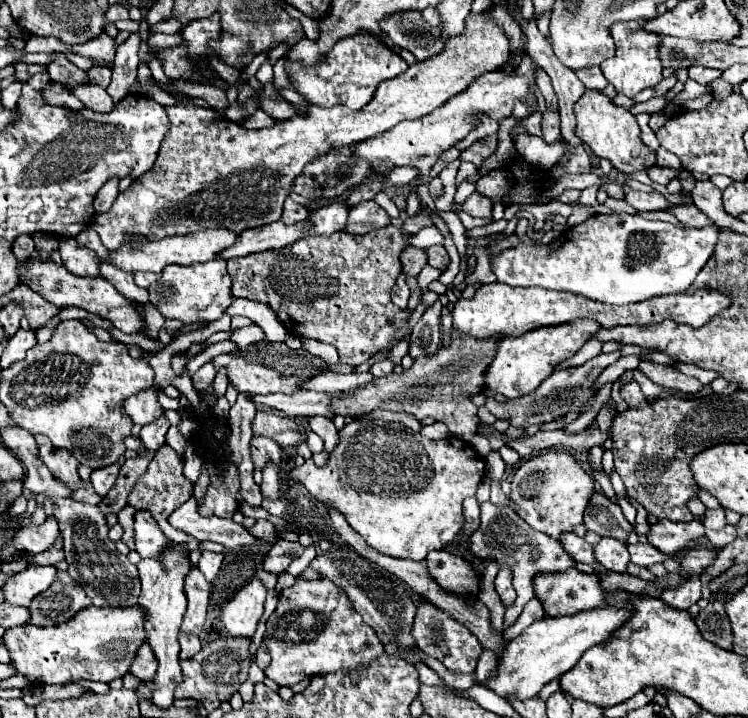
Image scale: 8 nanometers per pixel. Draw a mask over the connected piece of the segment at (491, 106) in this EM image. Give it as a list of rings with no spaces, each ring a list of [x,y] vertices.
[[[524,54],[524,60],[520,68],[516,68],[516,72],[504,74],[498,70],[498,72],[484,74],[476,82],[472,82],[468,90],[450,98],[444,106],[440,106],[432,114],[426,114],[418,120],[400,122],[394,128],[386,130],[384,134],[378,134],[374,138],[354,144],[354,156],[350,158],[350,164],[356,160],[390,160],[396,166],[416,166],[420,174],[426,176],[430,168],[436,164],[438,156],[444,150],[452,148],[456,142],[460,142],[478,124],[474,112],[486,112],[494,120],[512,116],[514,100],[524,100],[530,94],[528,84],[536,80],[534,74],[536,74],[536,62],[528,54]]]

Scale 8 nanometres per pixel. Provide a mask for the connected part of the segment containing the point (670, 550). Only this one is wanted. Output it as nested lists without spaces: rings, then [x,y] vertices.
[[[658,520],[648,530],[648,542],[658,548],[662,554],[676,554],[704,538],[704,526],[698,520],[692,522],[672,522],[672,520]]]

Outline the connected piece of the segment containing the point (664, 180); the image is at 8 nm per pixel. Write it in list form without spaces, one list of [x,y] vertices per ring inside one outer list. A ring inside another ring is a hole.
[[[654,166],[654,168],[650,168],[650,170],[648,170],[648,176],[650,176],[650,180],[652,180],[652,182],[666,186],[672,178],[676,178],[676,170],[672,170],[672,168],[658,168],[658,166]]]

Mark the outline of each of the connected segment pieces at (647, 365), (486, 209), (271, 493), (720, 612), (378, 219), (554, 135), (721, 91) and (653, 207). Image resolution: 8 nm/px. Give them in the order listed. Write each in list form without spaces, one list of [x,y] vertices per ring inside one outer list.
[[[642,362],[640,372],[644,376],[648,376],[654,384],[662,386],[662,388],[672,388],[672,390],[680,390],[680,392],[688,392],[688,394],[694,394],[694,392],[702,390],[702,382],[698,382],[696,378],[684,376],[682,372],[678,372],[672,366],[662,366],[662,364],[654,364],[654,362]]]
[[[474,192],[462,206],[464,212],[468,212],[470,216],[480,216],[480,218],[492,218],[492,202],[484,196],[480,196],[478,192]]]
[[[266,464],[262,468],[262,496],[264,498],[270,498],[270,500],[276,500],[278,498],[278,466],[276,464]]]
[[[718,600],[710,602],[704,610],[700,610],[700,614],[694,618],[694,622],[696,622],[700,634],[708,642],[712,642],[712,644],[716,644],[716,646],[720,646],[724,650],[732,648],[732,644],[730,644],[732,642],[730,622],[728,622],[728,616],[724,612],[722,602],[718,602]]]
[[[366,200],[366,202],[360,202],[360,206],[354,206],[350,210],[350,222],[346,222],[344,232],[362,236],[362,234],[368,234],[370,230],[384,228],[388,224],[390,224],[390,218],[386,216],[386,212],[374,200]]]
[[[544,108],[544,120],[542,120],[542,139],[548,144],[554,144],[561,139],[560,116],[552,108]]]
[[[718,78],[718,80],[714,80],[714,82],[708,86],[708,92],[710,92],[714,98],[726,98],[726,96],[732,94],[732,84],[726,82],[726,80],[722,80],[722,78]]]
[[[624,188],[624,192],[626,192],[626,202],[630,206],[634,206],[636,210],[642,210],[642,212],[664,212],[664,210],[672,208],[672,204],[660,192],[644,194],[644,192],[634,192],[630,188]]]

